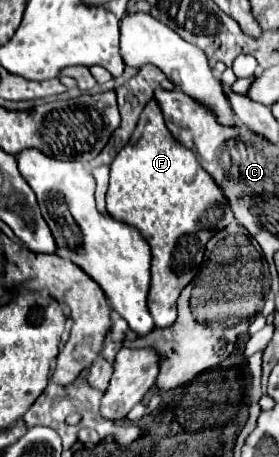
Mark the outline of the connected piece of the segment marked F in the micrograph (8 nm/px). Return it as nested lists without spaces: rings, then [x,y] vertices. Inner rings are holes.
[[[151,100],[139,118],[139,124],[131,136],[131,140],[123,146],[123,150],[117,154],[117,158],[111,162],[111,178],[109,178],[109,190],[107,190],[107,210],[117,222],[125,222],[141,232],[141,236],[151,246],[151,288],[147,298],[147,308],[153,316],[153,322],[157,328],[167,328],[177,318],[177,298],[181,290],[195,278],[201,262],[207,240],[221,228],[225,228],[229,222],[233,222],[233,214],[227,206],[227,200],[223,200],[223,194],[219,186],[215,186],[213,178],[203,172],[199,162],[195,160],[195,154],[183,146],[179,146],[175,140],[171,140],[171,134],[163,122],[163,116],[159,114],[159,106],[155,100]]]

